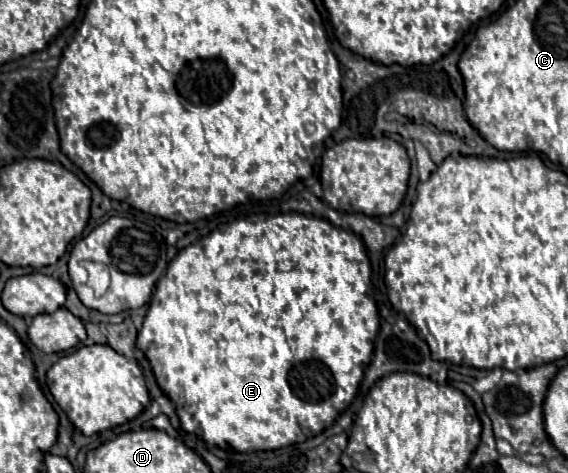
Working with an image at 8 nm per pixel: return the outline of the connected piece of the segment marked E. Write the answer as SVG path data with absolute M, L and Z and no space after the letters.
M303 213L261 214L261 221L252 218L237 219L199 239L197 243L181 249L169 263L165 275L161 275L161 279L157 281L157 289L145 315L143 329L139 331L137 347L151 361L155 379L163 393L175 403L181 427L201 437L209 447L247 453L275 451L285 445L303 443L305 439L319 435L323 429L331 427L335 419L351 405L363 373L371 361L373 339L380 328L380 316L375 301L367 295L369 275L371 265L361 237L339 229L327 219Z

